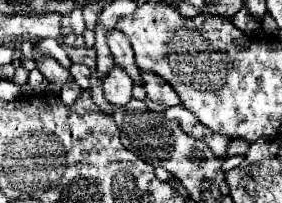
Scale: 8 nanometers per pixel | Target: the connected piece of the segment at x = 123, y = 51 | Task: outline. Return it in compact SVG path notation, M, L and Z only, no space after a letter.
M113 30L113 32L107 36L107 42L109 42L109 48L111 48L111 54L113 54L115 64L121 66L121 68L125 68L125 72L133 78L135 84L141 84L141 86L143 86L141 72L139 72L139 68L135 66L133 48L131 48L129 40L127 40L125 36L121 36L119 30Z

